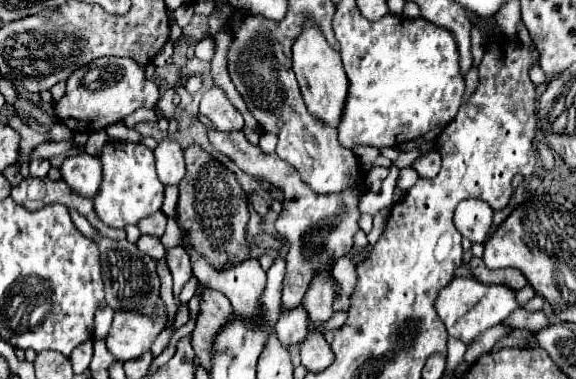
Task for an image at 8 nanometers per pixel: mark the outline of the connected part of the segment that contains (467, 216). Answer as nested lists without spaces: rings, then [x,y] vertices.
[[[462,201],[456,209],[454,223],[462,237],[472,243],[484,243],[492,225],[492,209],[486,207],[484,201]]]

